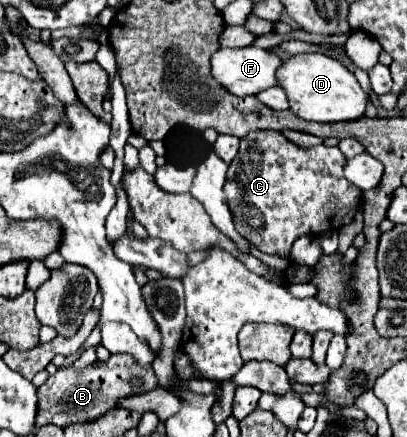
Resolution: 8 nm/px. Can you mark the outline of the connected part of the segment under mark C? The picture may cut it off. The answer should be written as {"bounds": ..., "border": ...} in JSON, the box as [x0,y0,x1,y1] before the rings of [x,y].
{"bounds":[224,130,362,256],"border":[[[256,130],[250,132],[250,136],[244,136],[240,140],[240,154],[230,162],[228,178],[224,184],[228,208],[234,218],[236,230],[260,252],[266,254],[278,254],[288,256],[292,242],[302,236],[318,236],[324,230],[338,230],[354,220],[358,200],[362,196],[360,188],[354,188],[344,174],[342,166],[346,162],[346,156],[342,156],[340,148],[328,148],[324,144],[312,146],[312,148],[300,148],[286,140],[282,132],[276,130]]]}

